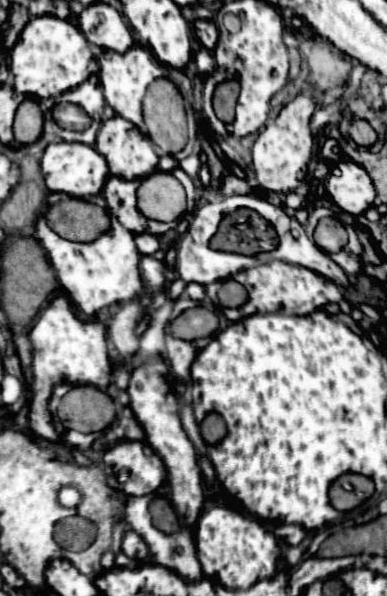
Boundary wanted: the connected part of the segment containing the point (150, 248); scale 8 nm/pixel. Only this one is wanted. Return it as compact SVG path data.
M138 234L136 236L136 246L140 254L154 254L160 248L160 242L154 234Z

